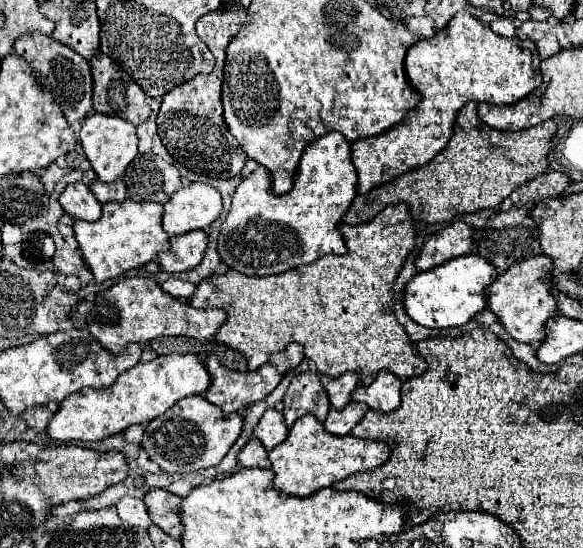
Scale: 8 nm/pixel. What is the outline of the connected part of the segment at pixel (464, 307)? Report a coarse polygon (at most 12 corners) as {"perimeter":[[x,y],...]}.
{"perimeter":[[467,254],[417,272],[405,310],[421,326],[467,324],[497,270]]}

